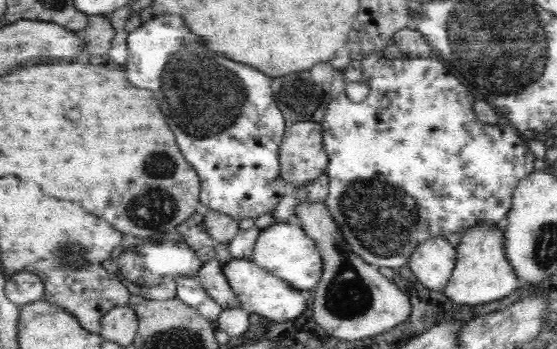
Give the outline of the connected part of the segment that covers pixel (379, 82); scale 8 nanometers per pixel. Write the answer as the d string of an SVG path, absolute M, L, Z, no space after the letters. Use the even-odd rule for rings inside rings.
M371 53L361 60L353 60L347 69L336 70L332 79L332 100L327 104L324 118L320 121L323 130L323 145L329 156L326 169L329 174L330 185L325 199L327 208L335 217L335 222L341 227L345 241L353 247L361 259L374 267L400 268L408 263L410 255L420 243L434 237L447 237L449 233L462 233L470 230L474 225L487 222L489 225L504 223L511 211L512 197L515 186L521 178L533 173L535 156L529 150L526 140L518 131L506 124L491 125L478 120L471 105L476 100L467 87L463 87L457 77L448 71L446 65L439 58L431 57L403 57L402 59L388 59L383 54ZM363 81L369 86L369 93L365 101L353 103L345 94L345 87L351 82Z

